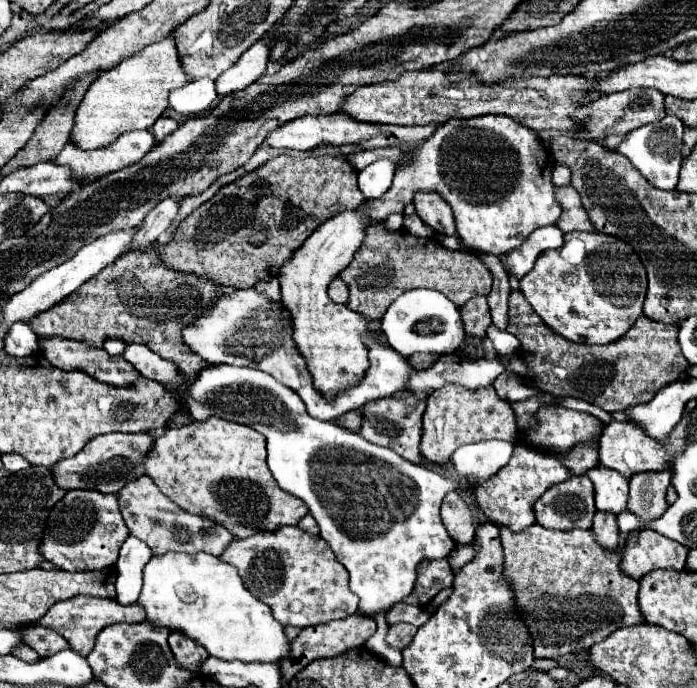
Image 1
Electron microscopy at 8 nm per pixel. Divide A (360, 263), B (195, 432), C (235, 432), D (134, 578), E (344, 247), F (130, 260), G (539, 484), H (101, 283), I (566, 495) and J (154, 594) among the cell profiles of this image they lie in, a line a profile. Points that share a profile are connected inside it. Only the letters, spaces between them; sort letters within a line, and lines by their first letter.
A
B C
D
E
F H
G
I
J

